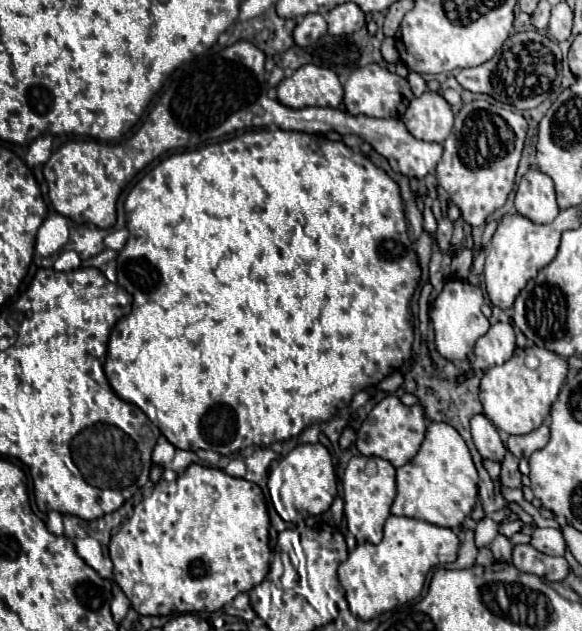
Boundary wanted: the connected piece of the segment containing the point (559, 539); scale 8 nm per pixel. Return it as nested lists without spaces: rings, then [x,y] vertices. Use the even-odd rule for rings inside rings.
[[[536,527],[532,533],[532,547],[536,547],[538,551],[546,553],[546,555],[564,555],[566,551],[566,543],[564,537],[558,529],[540,529]]]

